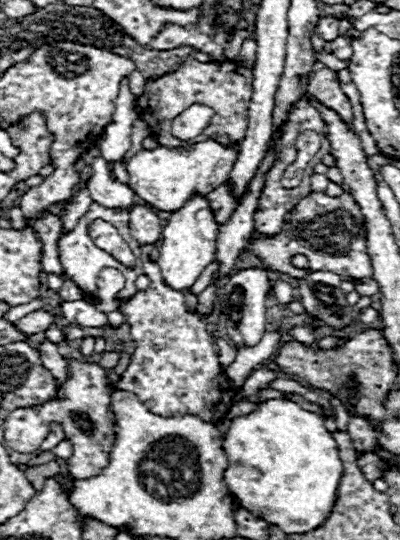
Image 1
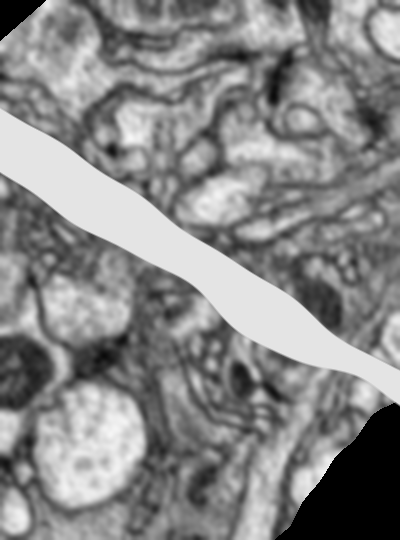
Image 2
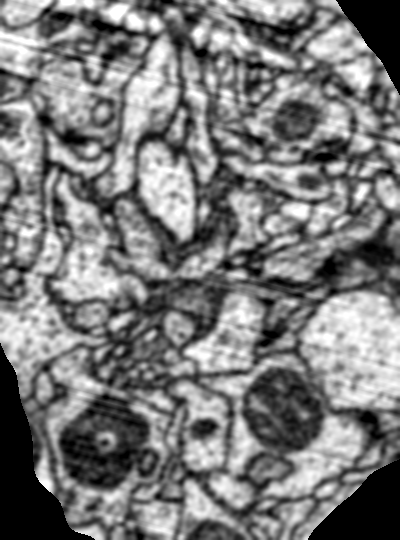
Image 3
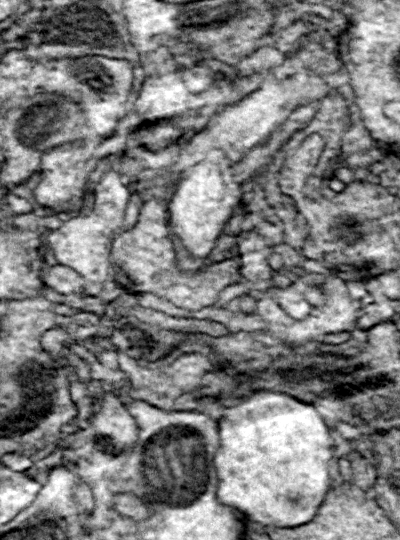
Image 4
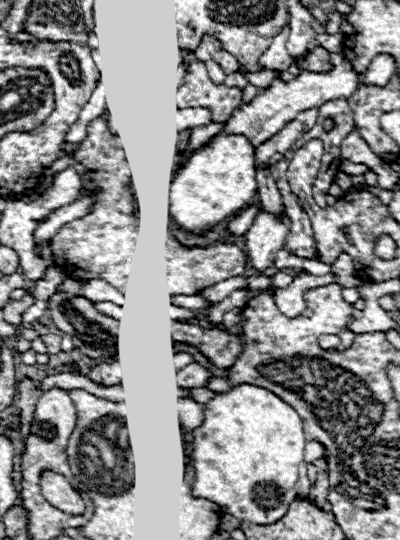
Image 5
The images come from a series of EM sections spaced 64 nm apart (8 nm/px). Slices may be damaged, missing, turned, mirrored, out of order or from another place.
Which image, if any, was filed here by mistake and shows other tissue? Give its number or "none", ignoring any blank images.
none

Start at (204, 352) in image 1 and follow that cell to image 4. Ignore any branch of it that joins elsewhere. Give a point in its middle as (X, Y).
(161, 387)

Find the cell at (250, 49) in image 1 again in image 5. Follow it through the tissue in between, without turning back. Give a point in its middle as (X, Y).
(268, 113)

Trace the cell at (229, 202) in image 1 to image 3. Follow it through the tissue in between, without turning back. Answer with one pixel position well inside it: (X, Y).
(176, 134)

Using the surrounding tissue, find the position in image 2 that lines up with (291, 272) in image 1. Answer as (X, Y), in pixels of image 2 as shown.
(233, 340)

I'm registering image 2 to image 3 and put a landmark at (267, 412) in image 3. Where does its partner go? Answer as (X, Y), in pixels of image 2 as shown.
(12, 358)

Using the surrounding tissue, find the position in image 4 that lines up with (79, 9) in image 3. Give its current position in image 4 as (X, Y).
(222, 19)

